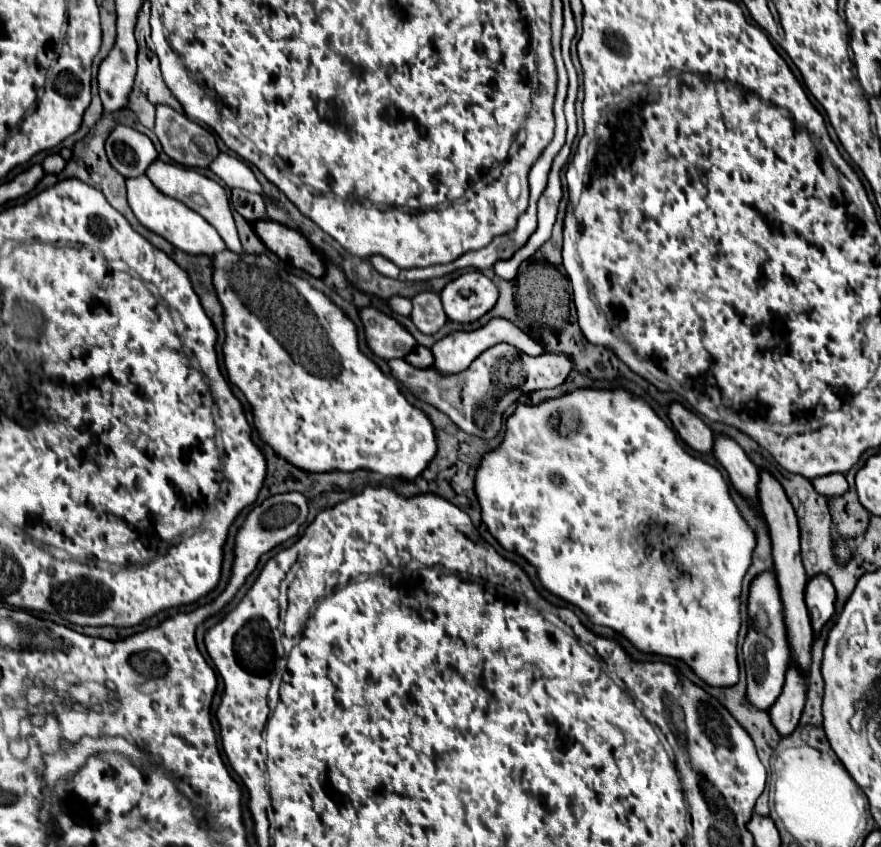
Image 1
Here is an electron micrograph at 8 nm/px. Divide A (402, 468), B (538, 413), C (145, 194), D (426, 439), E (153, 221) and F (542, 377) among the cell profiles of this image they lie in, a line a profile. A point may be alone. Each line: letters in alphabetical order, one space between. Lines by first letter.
A D
B
C E
F

